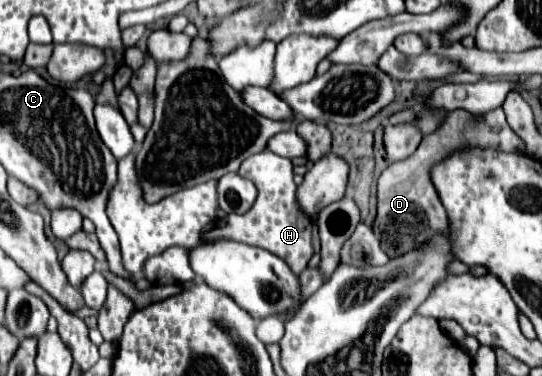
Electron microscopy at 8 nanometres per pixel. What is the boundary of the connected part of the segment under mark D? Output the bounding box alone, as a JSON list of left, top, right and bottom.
[372,108,524,258]

